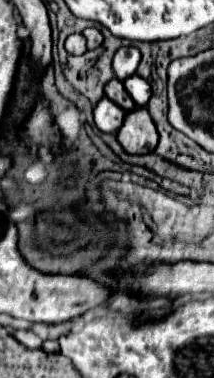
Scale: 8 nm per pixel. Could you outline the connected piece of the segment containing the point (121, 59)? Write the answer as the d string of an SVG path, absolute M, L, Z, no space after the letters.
M120 47L112 59L112 69L120 81L136 73L140 63L140 51L136 47Z

